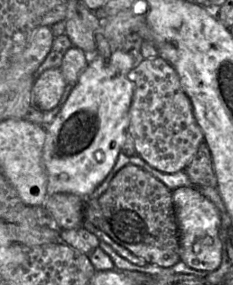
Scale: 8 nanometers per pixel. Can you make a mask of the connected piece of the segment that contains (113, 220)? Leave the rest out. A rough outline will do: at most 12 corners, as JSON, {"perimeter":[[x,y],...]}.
{"perimeter":[[125,165],[84,220],[147,263],[180,261],[172,191]]}

